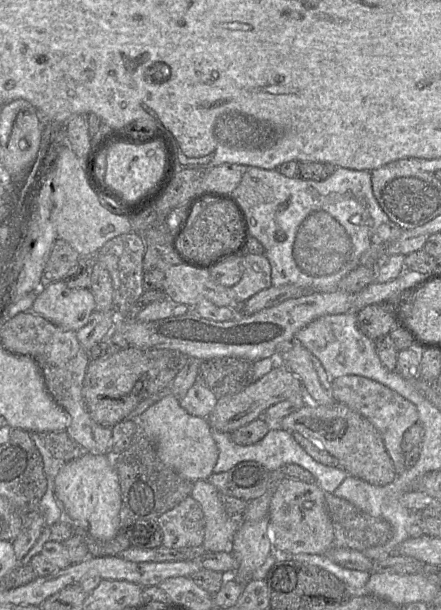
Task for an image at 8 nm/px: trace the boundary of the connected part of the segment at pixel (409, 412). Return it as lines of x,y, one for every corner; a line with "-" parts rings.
346,375
333,379
332,392
336,402
347,405
376,428
383,439
396,474
404,473
408,468
406,466
406,455
401,445
405,432
419,420
419,412
416,406
385,385
358,375

